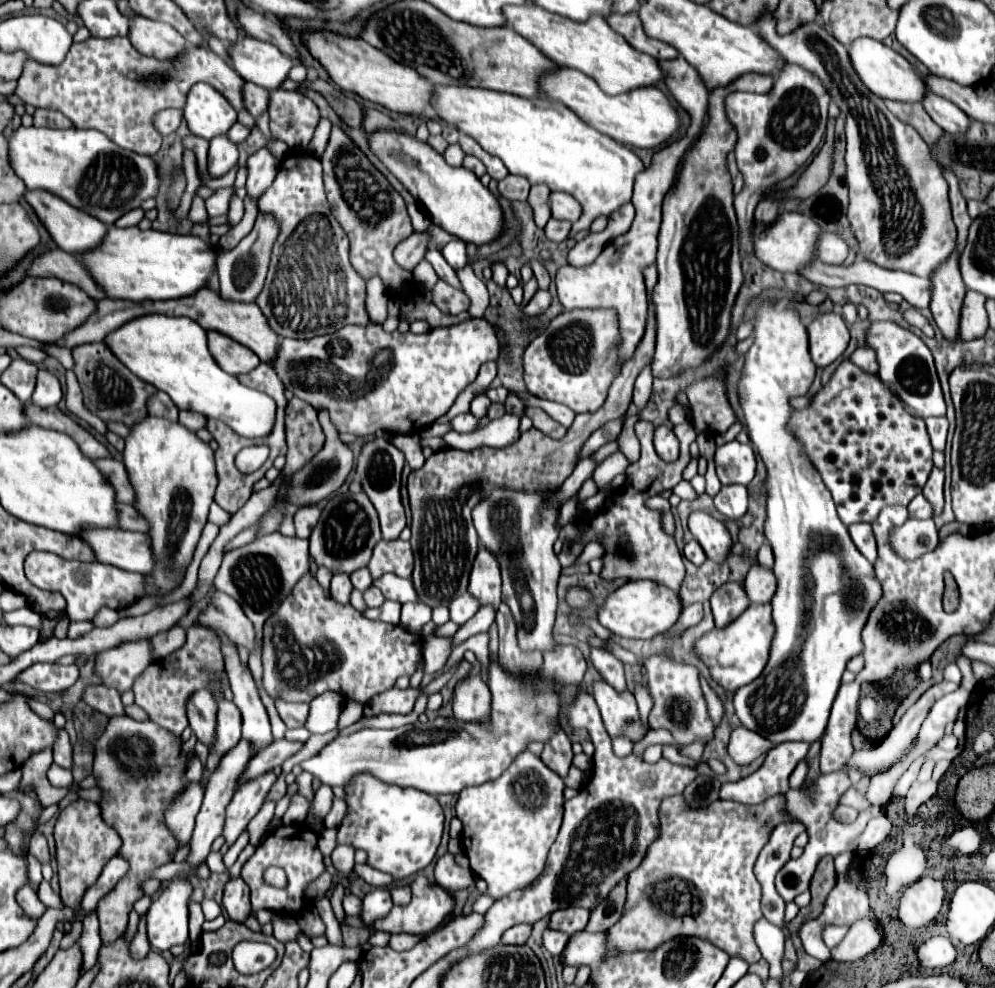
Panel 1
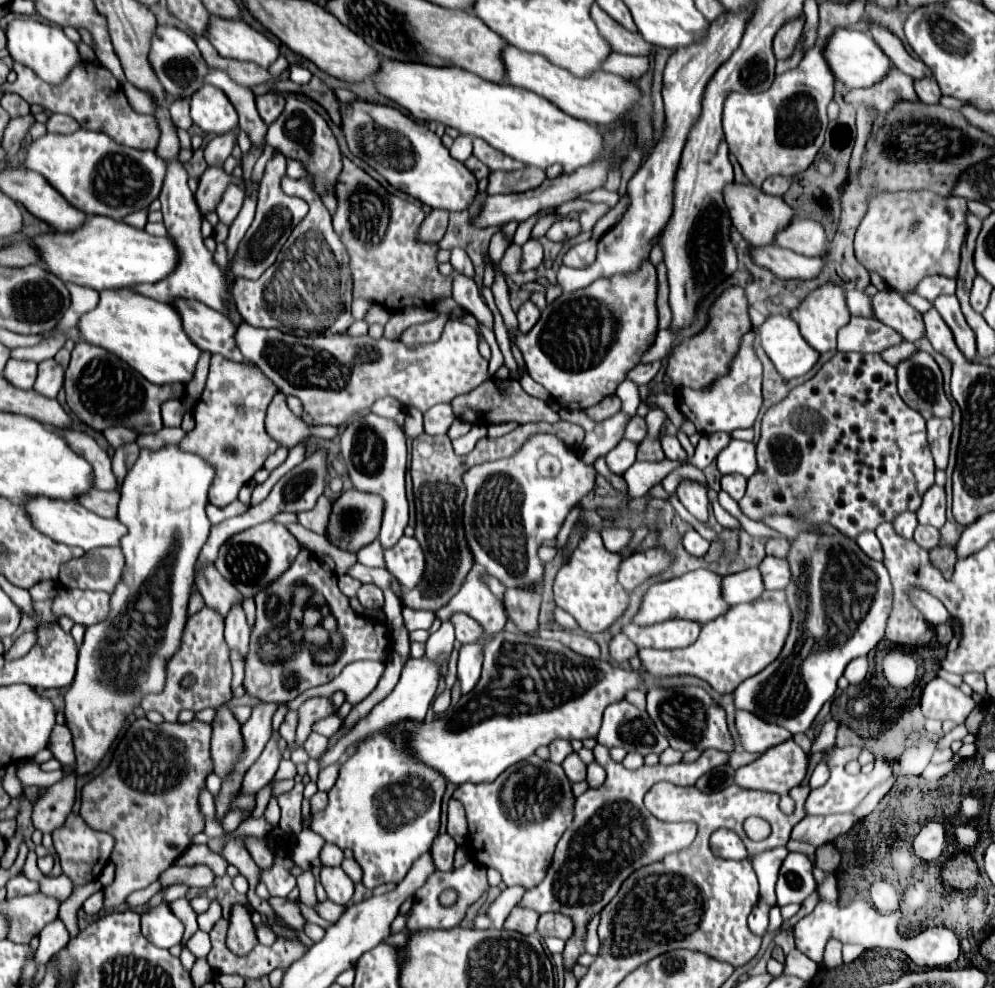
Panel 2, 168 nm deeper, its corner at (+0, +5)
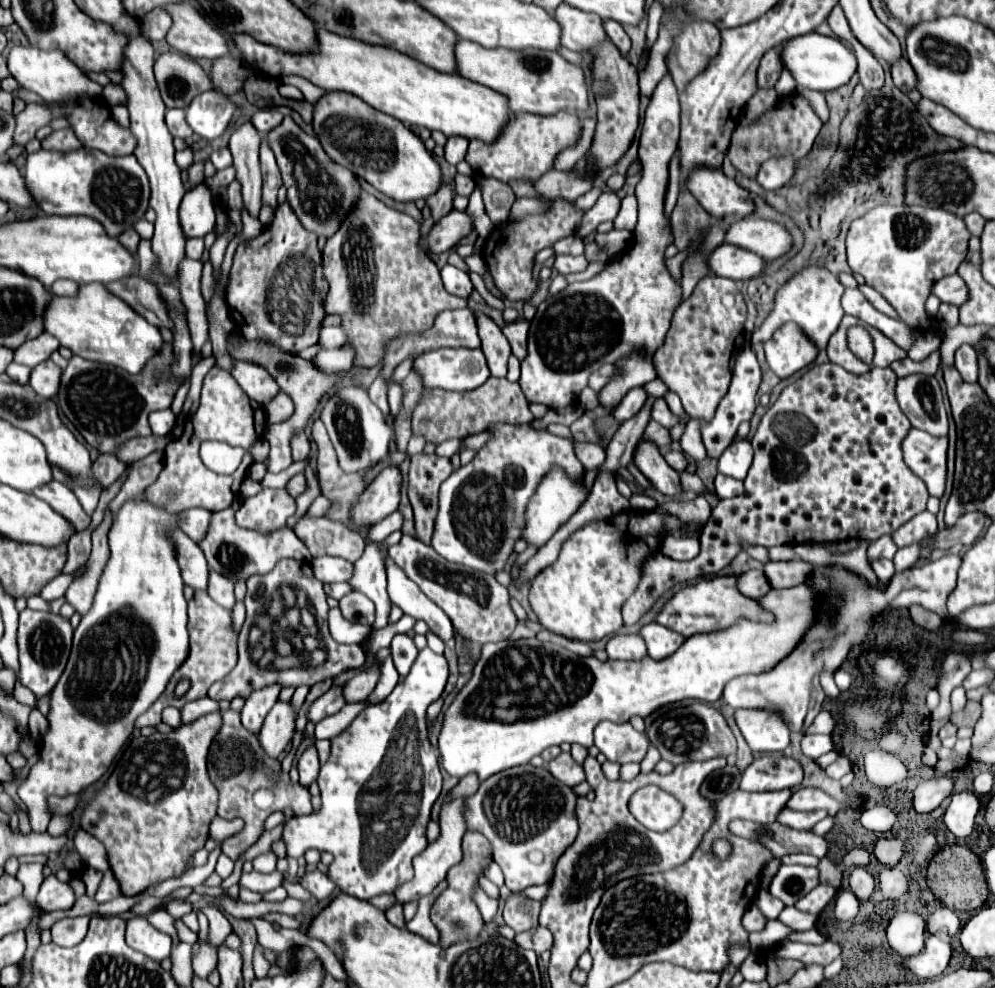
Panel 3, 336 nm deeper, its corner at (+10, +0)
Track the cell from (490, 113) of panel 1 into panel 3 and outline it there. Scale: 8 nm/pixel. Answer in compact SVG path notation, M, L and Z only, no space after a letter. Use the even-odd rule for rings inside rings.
M317 29L319 51L313 55L293 55L283 53L277 47L263 45L249 35L233 35L235 45L243 51L245 63L255 73L265 73L267 77L299 75L309 79L313 85L327 91L345 91L363 99L367 105L381 113L401 119L405 125L437 129L445 137L459 135L465 139L479 139L487 145L501 137L505 123L511 119L511 109L507 97L473 83L455 73L437 73L429 65L413 61L395 49L365 45L363 41L351 41L349 37L337 37Z

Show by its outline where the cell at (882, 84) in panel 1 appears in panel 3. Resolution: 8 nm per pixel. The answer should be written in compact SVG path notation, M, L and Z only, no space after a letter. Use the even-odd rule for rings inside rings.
M817 31L787 41L781 57L783 57L785 67L793 73L799 87L821 91L821 93L835 91L835 89L847 85L857 71L857 57L851 51L851 47L845 45L837 37L827 37Z

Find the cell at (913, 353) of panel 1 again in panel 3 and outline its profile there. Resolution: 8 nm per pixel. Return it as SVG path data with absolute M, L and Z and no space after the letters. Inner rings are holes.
M923 373L901 377L897 379L895 397L913 427L937 437L947 435L947 413L941 387L935 377L925 377Z

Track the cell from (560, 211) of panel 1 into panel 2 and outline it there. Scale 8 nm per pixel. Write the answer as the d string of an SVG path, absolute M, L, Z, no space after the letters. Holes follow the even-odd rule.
M571 200L557 208L557 214L569 214L569 212L579 212L581 228L585 232L591 232L593 226L597 224L597 220L601 220L609 212L609 206L607 204L591 204L585 200Z

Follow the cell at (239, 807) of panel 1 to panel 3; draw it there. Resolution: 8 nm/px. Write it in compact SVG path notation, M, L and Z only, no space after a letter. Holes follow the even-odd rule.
M277 701L261 727L259 733L261 747L269 757L277 759L285 749L287 741L293 737L293 731L295 731L295 713L291 705Z

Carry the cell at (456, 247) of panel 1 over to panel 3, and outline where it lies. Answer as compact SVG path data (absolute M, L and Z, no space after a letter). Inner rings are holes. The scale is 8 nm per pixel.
M445 265L441 269L441 279L443 279L443 285L449 293L453 293L457 297L463 297L463 299L467 299L471 289L473 289L469 275L465 271L453 267L453 265Z

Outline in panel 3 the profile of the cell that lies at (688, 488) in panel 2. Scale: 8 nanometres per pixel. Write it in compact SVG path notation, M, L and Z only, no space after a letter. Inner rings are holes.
M641 441L637 445L633 461L639 471L655 485L655 489L659 489L669 499L679 499L679 495L683 493L681 477L673 467L667 465L655 443Z

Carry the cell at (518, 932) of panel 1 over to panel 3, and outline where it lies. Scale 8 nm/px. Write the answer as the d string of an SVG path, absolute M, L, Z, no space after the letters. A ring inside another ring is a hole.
M509 897L505 903L505 909L503 909L503 919L515 933L529 931L539 925L537 923L539 907L541 907L541 903L537 903L537 901L523 899L523 897Z

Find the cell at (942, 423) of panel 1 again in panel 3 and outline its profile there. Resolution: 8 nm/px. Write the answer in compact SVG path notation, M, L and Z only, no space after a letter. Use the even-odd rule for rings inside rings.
M911 429L903 441L905 463L925 481L929 495L941 497L947 473L947 437L933 437L921 429Z

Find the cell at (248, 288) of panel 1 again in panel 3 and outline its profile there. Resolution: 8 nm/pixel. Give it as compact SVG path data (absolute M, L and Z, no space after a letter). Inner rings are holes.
M261 141L261 171L263 171L263 205L277 209L277 191L281 187L281 173L275 163L275 155L267 141Z

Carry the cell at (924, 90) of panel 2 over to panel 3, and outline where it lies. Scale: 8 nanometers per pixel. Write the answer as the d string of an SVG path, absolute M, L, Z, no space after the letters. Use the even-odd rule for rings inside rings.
M899 59L899 61L893 65L891 77L893 77L893 83L895 83L903 93L909 93L911 89L917 87L917 75L913 73L913 67L909 65L907 59Z

